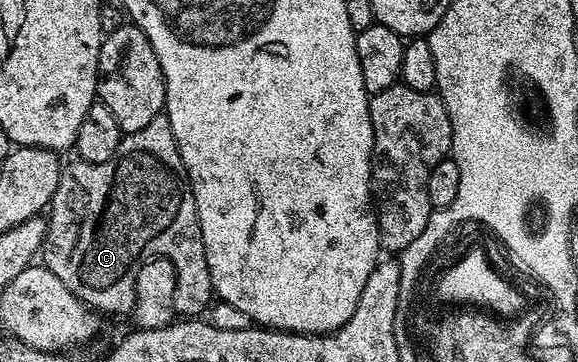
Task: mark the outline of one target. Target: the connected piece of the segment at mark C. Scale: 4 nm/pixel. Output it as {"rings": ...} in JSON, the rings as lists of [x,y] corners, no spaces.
{"rings":[[[165,113],[156,116],[148,128],[140,128],[140,132],[132,132],[123,137],[120,148],[116,148],[116,156],[112,160],[104,160],[104,164],[92,164],[81,160],[74,160],[71,166],[67,165],[60,176],[60,184],[56,184],[56,192],[52,196],[48,207],[48,221],[46,224],[46,239],[42,241],[40,251],[41,265],[48,267],[52,276],[60,279],[60,284],[64,288],[71,290],[74,295],[85,302],[87,306],[95,311],[103,310],[106,314],[126,314],[129,315],[134,308],[136,300],[136,276],[140,268],[151,258],[167,258],[174,265],[174,275],[176,276],[176,288],[174,289],[174,312],[178,316],[202,316],[207,313],[212,302],[214,285],[208,272],[208,260],[204,252],[204,240],[200,236],[200,224],[198,223],[198,213],[196,212],[196,200],[190,187],[190,177],[186,174],[186,169],[180,156],[180,148],[176,144],[176,136],[172,136],[172,124],[166,119]]]}

